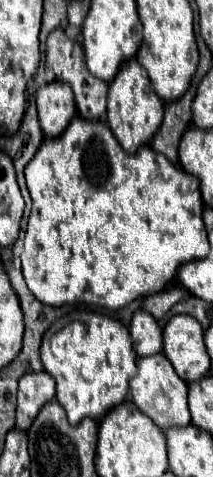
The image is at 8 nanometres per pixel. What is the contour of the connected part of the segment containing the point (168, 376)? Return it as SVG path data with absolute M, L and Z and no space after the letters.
M136 354L136 364L134 364L134 374L130 376L128 382L128 392L132 394L134 404L148 416L152 418L152 422L166 430L170 426L186 426L190 424L190 412L188 412L188 400L186 400L186 392L188 386L186 382L174 372L174 366L170 364L170 360L166 360L166 356L154 354L154 356L139 357Z

